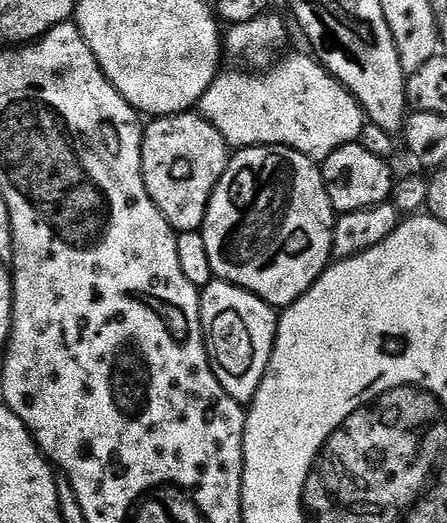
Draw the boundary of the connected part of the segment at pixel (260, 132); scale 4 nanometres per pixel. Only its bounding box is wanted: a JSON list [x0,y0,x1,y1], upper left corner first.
[199,54,366,161]

